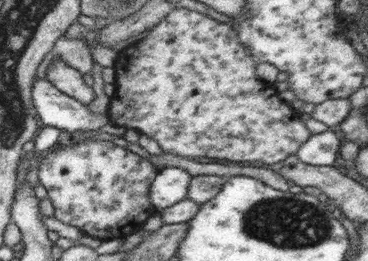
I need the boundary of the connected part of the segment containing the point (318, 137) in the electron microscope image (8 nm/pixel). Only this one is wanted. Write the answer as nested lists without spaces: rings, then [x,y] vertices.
[[[334,132],[311,135],[300,148],[296,150],[298,158],[312,166],[330,166],[336,162],[336,152],[339,152],[340,140]]]

